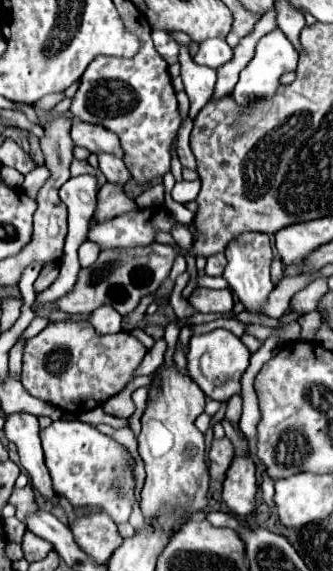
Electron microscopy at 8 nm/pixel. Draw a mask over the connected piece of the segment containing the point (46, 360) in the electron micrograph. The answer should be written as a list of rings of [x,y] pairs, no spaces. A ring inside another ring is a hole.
[[[85,319],[55,321],[27,341],[21,383],[33,397],[67,413],[91,411],[125,389],[145,353],[143,343],[127,331],[97,335],[93,325]]]

